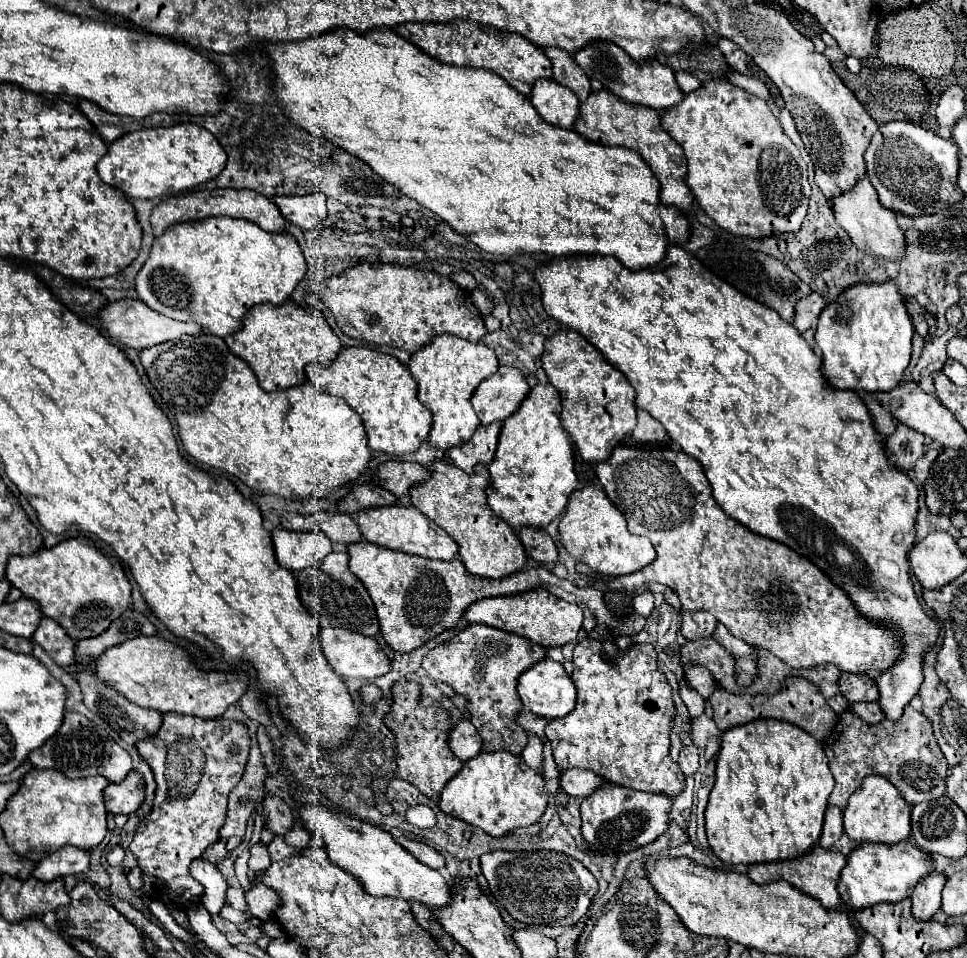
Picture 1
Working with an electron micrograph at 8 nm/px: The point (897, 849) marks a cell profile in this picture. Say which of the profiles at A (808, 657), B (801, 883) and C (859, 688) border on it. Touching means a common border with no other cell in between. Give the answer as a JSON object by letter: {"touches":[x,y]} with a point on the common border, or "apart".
{"A":"apart","B":{"touches":[836,882]},"C":"apart"}

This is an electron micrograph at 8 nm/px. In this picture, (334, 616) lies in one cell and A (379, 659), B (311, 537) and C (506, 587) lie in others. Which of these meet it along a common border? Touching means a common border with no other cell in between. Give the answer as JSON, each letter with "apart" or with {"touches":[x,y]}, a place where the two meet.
{"A":{"touches":[348,629]},"B":{"touches":[327,554]},"C":{"touches":[363,586]}}

